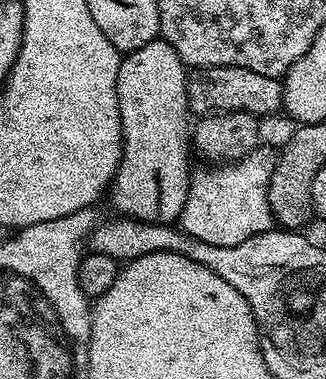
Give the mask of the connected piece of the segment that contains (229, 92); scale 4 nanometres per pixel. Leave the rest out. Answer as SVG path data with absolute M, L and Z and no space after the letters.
M206 67L193 68L188 74L188 111L192 115L213 113L254 113L267 118L267 113L280 113L284 104L284 86L277 78L258 75L258 71L246 71L246 67Z

